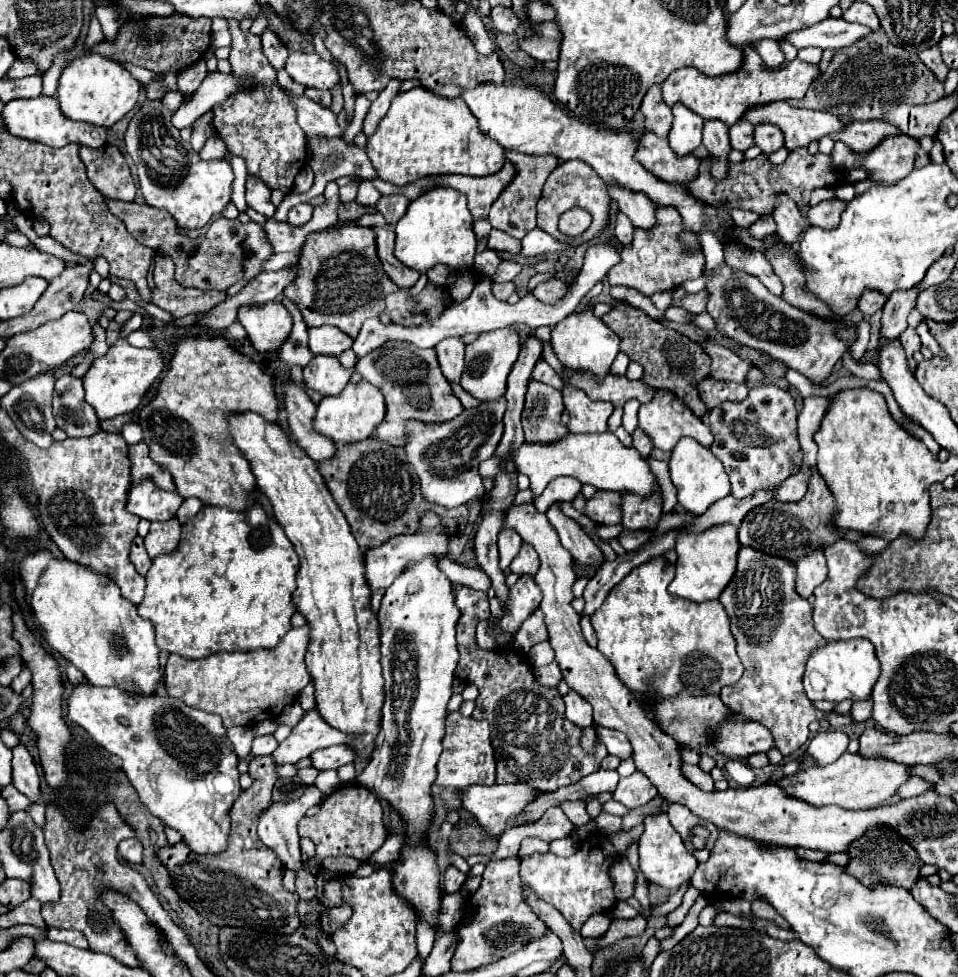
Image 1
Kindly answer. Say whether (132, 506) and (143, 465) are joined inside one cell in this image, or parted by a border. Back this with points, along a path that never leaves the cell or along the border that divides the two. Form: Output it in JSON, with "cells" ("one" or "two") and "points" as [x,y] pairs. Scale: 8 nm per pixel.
{"cells":"two","points":[[132,481],[141,482],[141,480],[149,479],[152,480],[159,488],[162,488],[163,490],[169,492],[177,492]]}

